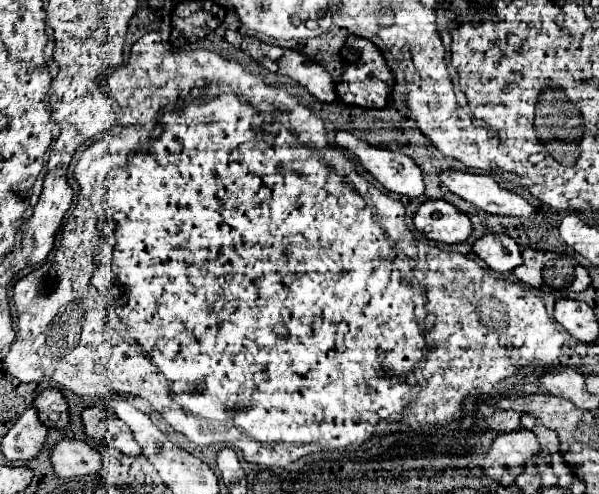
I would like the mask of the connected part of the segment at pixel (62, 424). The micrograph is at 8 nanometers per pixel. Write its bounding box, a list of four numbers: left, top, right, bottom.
[33,389,69,429]

